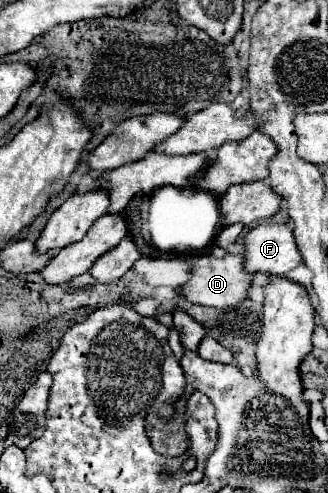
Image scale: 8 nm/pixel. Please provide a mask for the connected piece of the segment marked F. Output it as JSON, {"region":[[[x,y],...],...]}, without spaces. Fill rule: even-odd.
{"region":[[[260,224],[244,234],[244,268],[250,274],[264,272],[284,276],[298,264],[302,256],[288,224]]]}

